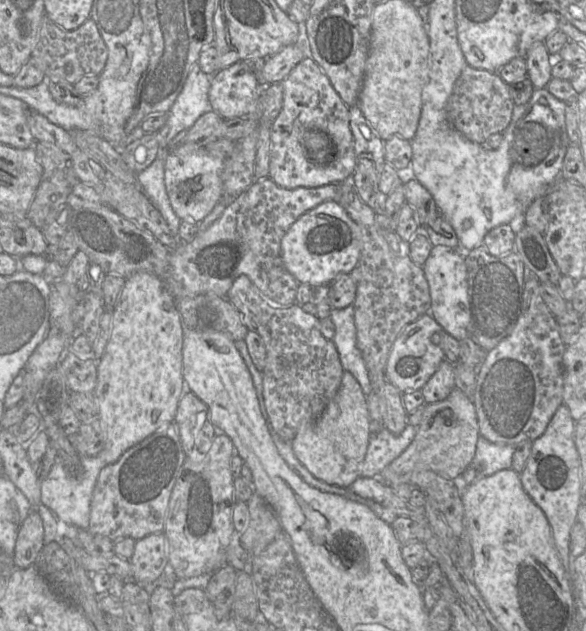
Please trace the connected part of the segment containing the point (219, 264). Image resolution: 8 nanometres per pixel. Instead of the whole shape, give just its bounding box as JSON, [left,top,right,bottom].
[166,177,340,306]

